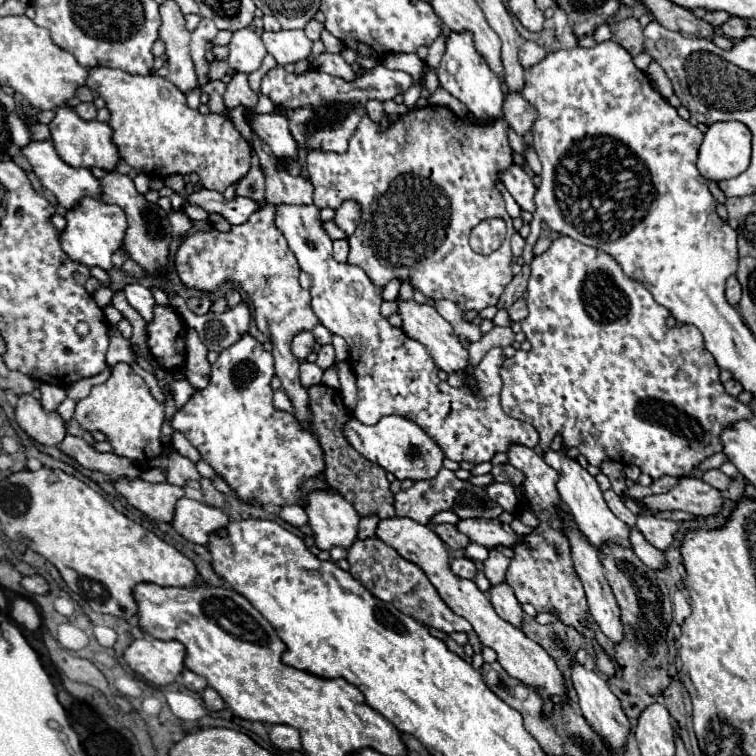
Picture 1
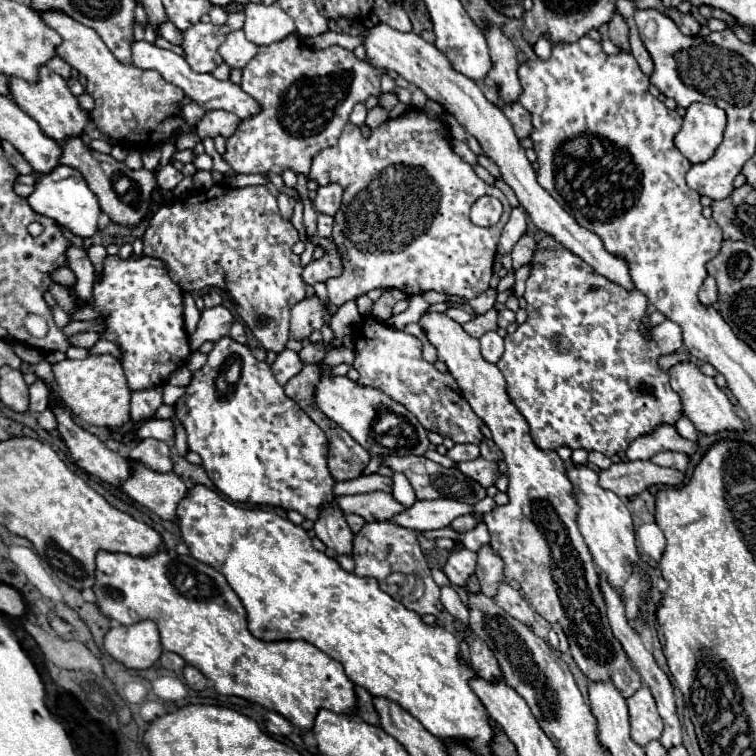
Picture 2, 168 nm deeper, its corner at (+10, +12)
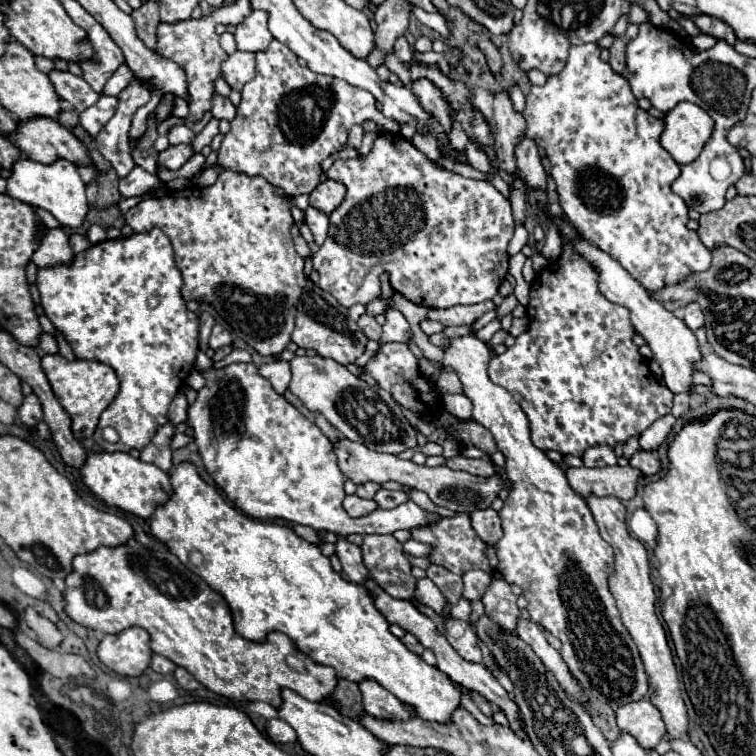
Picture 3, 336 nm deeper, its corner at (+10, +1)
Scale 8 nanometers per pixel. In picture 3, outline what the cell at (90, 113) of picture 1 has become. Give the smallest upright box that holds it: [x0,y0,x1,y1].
[47,69,99,113]

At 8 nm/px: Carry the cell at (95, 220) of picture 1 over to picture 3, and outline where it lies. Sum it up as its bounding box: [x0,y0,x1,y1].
[7,157,89,227]

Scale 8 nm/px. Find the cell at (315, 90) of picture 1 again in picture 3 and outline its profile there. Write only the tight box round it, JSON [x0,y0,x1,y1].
[217,39,404,197]

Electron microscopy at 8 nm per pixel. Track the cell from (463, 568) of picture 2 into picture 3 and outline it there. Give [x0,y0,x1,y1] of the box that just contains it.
[463,571,491,601]

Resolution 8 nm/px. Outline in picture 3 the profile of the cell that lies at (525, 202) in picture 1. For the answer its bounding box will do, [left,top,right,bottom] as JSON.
[411,77,451,129]

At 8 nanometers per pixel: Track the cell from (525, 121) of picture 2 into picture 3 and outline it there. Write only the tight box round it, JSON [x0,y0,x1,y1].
[517,139,547,191]

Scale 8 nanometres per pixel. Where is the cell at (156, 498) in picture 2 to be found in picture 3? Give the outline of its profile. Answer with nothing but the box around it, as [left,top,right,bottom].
[79,451,169,519]

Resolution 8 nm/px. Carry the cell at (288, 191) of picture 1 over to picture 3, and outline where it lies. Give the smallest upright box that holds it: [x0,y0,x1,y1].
[291,225,311,259]

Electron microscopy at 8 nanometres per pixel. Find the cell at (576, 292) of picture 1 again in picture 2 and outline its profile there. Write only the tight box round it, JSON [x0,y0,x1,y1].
[497,236,683,458]

